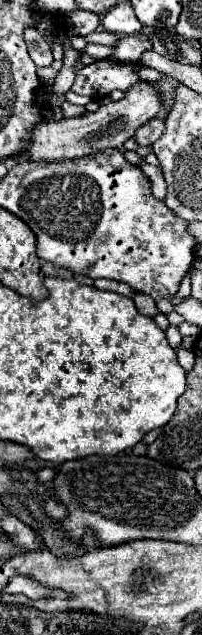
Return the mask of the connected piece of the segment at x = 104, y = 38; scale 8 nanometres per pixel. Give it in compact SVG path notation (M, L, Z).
M95 31L87 35L85 39L88 43L114 45L114 41L118 41L120 37L118 37L118 35L112 35L112 33L108 33L108 31L104 31L104 33L98 33L98 31Z

